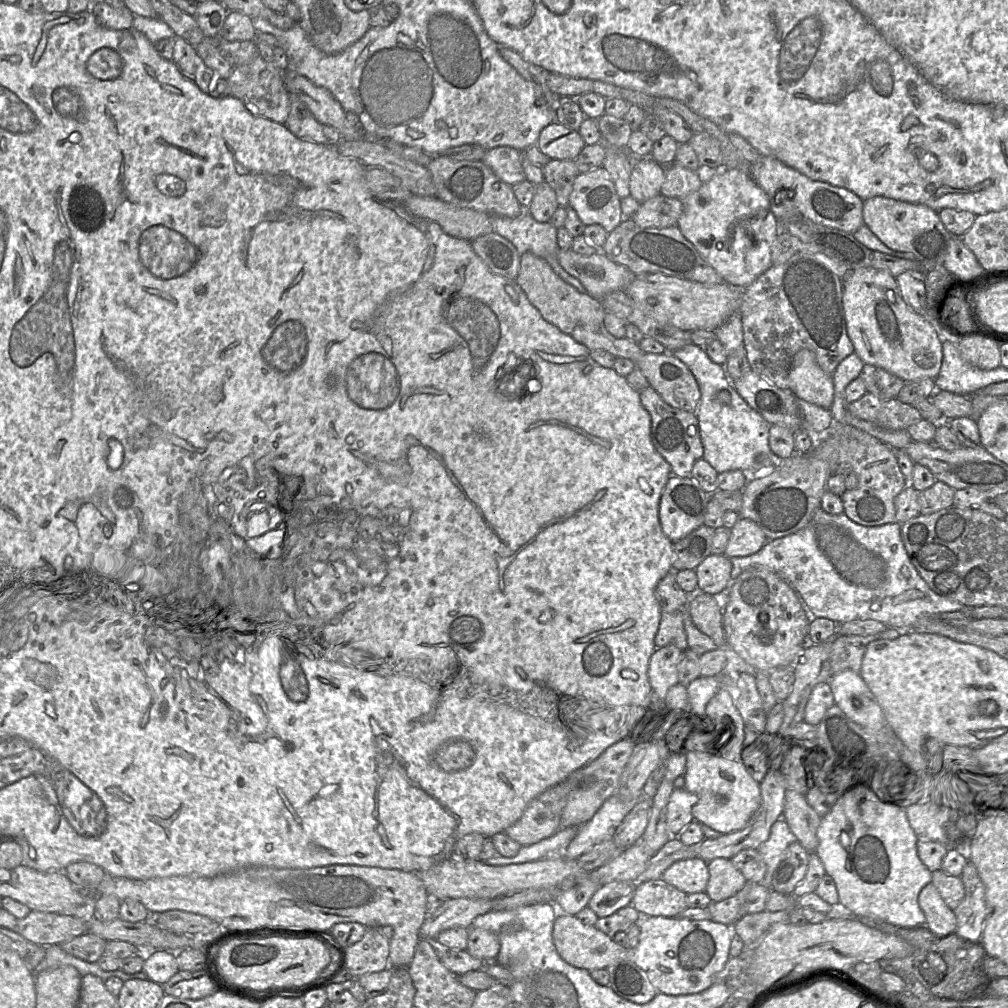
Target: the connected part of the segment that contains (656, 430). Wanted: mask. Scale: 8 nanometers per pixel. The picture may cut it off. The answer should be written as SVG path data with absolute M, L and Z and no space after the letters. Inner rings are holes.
M650 385L639 394L641 404L651 417L651 439L655 449L669 463L673 475L690 477L694 463L703 458L704 451L696 415L670 406Z

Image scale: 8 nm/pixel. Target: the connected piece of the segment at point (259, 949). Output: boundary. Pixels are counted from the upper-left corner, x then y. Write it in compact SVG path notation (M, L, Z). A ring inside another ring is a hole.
M234 939L221 944L214 951L210 968L220 983L246 992L263 992L299 988L314 980L329 961L328 950L315 939Z

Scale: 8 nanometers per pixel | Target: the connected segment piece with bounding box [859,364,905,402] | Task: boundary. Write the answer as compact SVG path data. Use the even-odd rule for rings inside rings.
M864 364L859 377L867 392L876 395L883 402L896 398L905 381L879 367Z

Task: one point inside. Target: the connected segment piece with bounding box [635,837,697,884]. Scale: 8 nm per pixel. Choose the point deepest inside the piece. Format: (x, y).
(674, 850)

